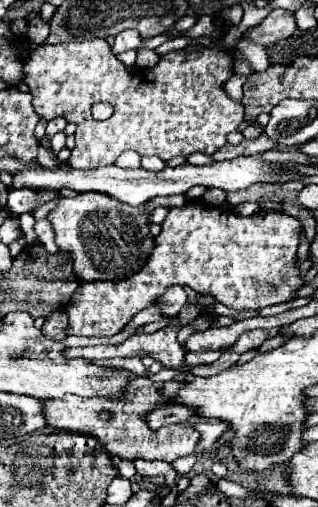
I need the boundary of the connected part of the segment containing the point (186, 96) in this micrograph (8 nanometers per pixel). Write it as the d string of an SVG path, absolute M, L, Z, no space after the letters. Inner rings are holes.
M96 38L38 46L24 62L24 82L30 86L34 110L40 118L50 120L62 114L68 122L76 122L76 146L68 160L70 168L89 170L112 165L124 150L170 160L194 152L212 156L224 148L220 154L214 154L212 160L232 160L236 156L250 156L276 148L276 142L268 136L244 140L240 146L228 144L226 136L244 122L242 104L234 102L222 90L222 84L234 74L233 62L233 57L222 50L176 50L164 54L154 68L128 74L124 64L112 54L108 42ZM94 102L110 102L114 108L112 118L94 120L90 112Z

